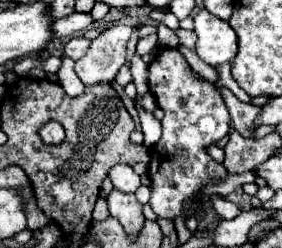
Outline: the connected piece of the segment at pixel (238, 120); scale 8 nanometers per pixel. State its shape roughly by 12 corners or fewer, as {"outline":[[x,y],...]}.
{"outline":[[219,89],[235,131],[255,137],[261,107],[241,103],[229,89]]}

